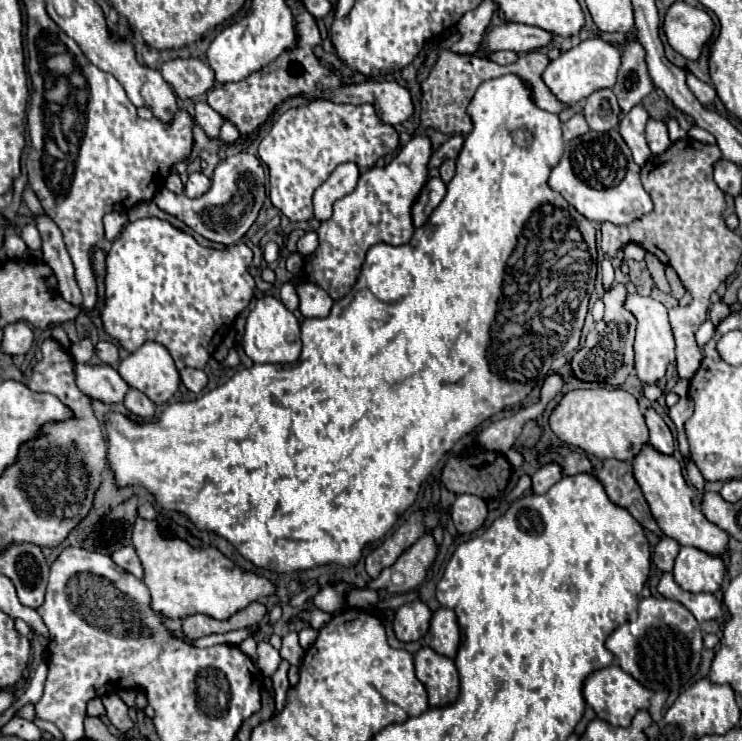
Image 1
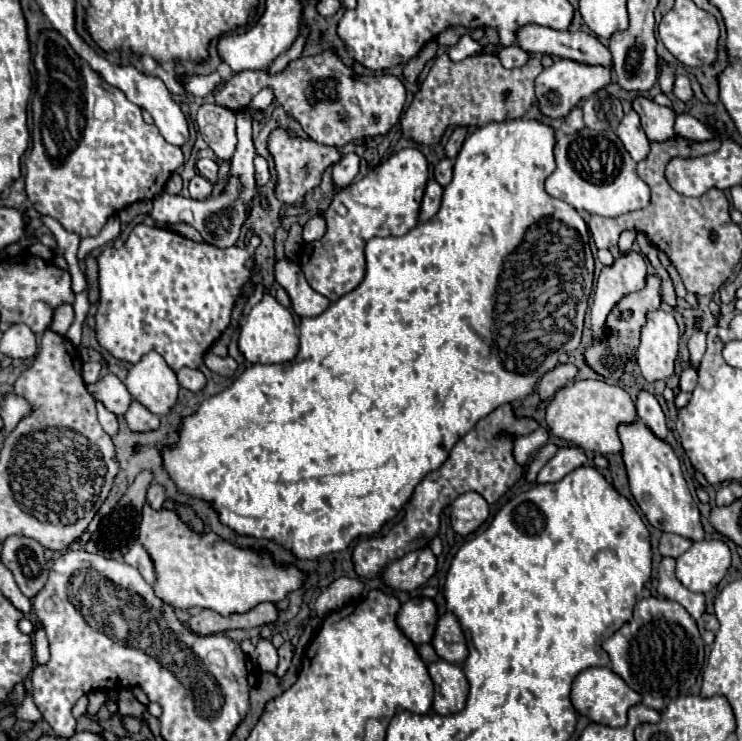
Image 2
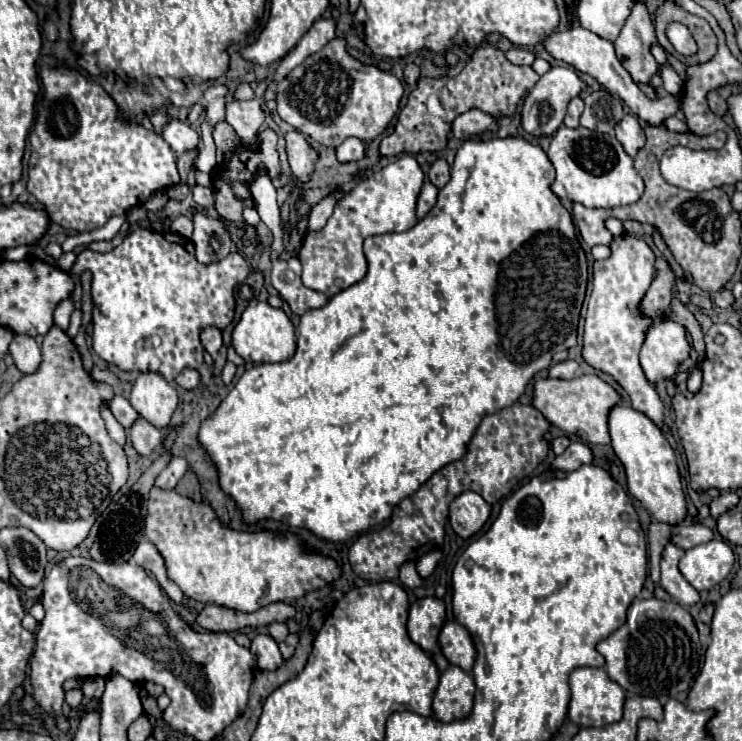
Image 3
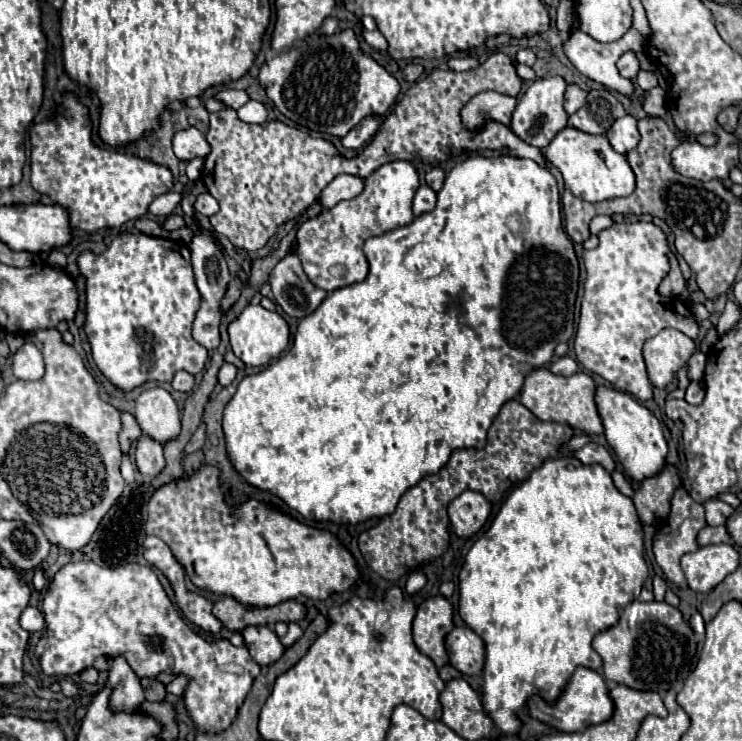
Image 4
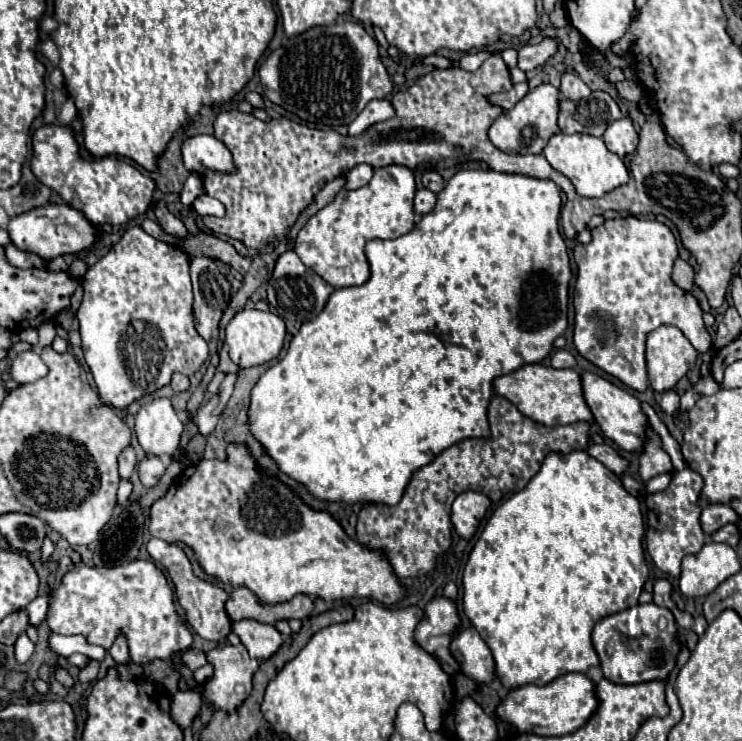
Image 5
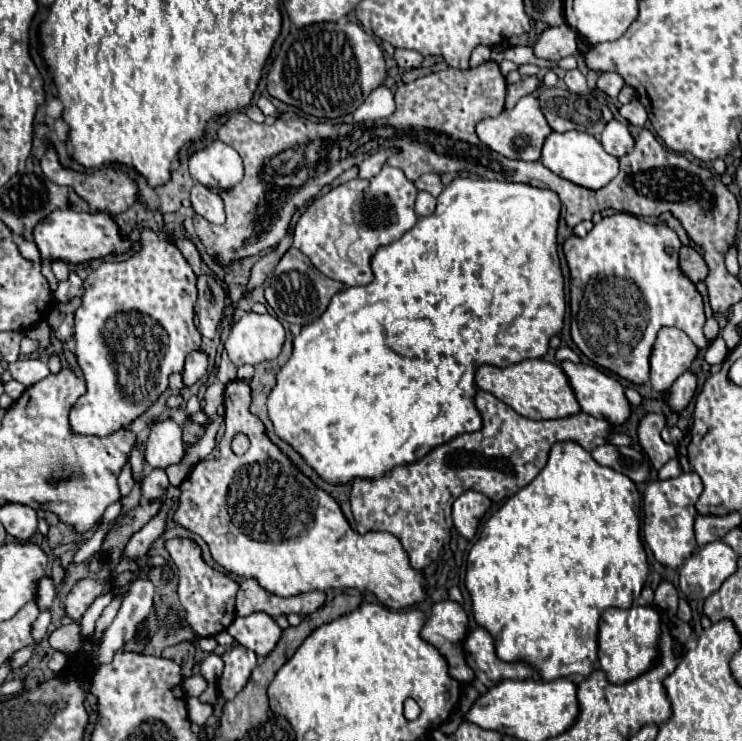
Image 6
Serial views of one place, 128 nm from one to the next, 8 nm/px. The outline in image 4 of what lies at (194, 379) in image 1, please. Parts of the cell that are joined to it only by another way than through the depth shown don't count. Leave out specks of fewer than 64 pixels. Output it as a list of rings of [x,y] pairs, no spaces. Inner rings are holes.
[[[176,372],[174,380],[172,380],[172,388],[174,390],[180,390],[180,392],[190,392],[194,388],[194,376],[190,372]]]

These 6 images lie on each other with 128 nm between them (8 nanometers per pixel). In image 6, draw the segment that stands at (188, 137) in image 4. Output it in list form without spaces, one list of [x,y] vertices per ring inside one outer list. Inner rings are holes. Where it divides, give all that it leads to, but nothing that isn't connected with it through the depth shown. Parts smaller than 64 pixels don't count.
[[[220,140],[196,150],[188,160],[188,168],[190,176],[204,186],[228,190],[242,180],[240,154]]]

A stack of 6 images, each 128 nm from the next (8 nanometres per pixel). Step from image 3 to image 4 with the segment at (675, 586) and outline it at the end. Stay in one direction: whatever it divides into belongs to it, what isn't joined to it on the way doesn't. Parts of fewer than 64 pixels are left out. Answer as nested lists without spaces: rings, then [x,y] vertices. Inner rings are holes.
[[[678,488],[672,496],[672,510],[670,510],[670,518],[660,524],[660,528],[656,530],[654,536],[654,556],[656,556],[656,564],[662,568],[664,576],[668,582],[676,584],[678,588],[686,588],[686,580],[684,580],[684,572],[680,566],[680,558],[688,552],[696,552],[698,544],[696,544],[696,534],[706,526],[706,518],[704,518],[704,506],[694,502],[690,498],[690,494],[684,488]]]

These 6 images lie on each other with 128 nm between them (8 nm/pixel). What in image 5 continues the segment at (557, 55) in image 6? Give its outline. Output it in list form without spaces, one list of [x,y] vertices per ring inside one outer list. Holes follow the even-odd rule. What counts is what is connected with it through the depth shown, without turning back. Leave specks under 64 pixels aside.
[[[544,38],[540,44],[534,44],[534,46],[522,46],[518,50],[518,68],[522,68],[524,72],[530,72],[536,66],[542,66],[554,52],[556,52],[554,38]]]

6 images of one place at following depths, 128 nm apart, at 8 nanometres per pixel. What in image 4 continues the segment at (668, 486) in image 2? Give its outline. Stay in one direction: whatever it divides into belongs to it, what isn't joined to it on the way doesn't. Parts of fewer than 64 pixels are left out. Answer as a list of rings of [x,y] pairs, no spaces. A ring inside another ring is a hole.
[[[598,386],[596,406],[598,406],[600,418],[604,424],[604,436],[606,436],[608,444],[612,446],[616,458],[624,466],[626,474],[634,482],[640,484],[642,480],[652,478],[664,470],[668,444],[666,444],[666,438],[662,432],[662,424],[658,422],[658,418],[654,414],[650,414],[650,410],[642,402],[634,400],[626,392]]]

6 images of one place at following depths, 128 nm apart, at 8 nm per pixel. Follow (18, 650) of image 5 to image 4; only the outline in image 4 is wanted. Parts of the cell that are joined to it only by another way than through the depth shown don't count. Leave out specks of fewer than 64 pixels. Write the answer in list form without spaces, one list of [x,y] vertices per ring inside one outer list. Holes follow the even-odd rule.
[[[26,608],[20,616],[20,626],[28,632],[40,632],[44,630],[44,618],[38,608]]]

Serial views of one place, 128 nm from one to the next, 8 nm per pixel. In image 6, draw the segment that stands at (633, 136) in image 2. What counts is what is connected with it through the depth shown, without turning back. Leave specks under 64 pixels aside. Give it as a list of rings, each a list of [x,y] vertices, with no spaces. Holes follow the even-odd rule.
[[[612,120],[606,124],[600,142],[604,146],[604,150],[616,158],[622,158],[624,154],[632,152],[632,134],[628,130],[628,124]]]

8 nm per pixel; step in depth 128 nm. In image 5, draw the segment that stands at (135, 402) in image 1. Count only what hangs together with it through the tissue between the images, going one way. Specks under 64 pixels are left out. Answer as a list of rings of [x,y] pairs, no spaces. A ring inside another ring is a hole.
[[[146,456],[144,460],[138,462],[138,476],[146,488],[154,486],[164,472],[166,472],[166,462],[160,456]]]

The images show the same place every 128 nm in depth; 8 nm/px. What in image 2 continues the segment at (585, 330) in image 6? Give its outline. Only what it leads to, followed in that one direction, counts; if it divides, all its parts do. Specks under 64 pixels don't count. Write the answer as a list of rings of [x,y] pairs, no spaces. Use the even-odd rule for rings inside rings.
[[[628,252],[626,256],[614,260],[612,266],[606,266],[600,272],[592,304],[592,326],[598,338],[604,332],[606,316],[614,308],[614,304],[622,296],[644,288],[644,278],[646,278],[646,258],[638,252]],[[640,392],[638,400],[636,400],[636,410],[638,410],[640,422],[644,422],[654,436],[658,436],[660,440],[666,440],[668,428],[666,428],[664,412],[662,412],[656,396],[652,396],[648,392]]]

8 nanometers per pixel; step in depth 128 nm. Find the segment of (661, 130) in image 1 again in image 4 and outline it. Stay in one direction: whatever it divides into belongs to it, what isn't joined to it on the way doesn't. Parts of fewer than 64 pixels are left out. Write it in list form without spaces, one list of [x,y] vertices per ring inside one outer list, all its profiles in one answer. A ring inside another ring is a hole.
[[[630,28],[620,40],[616,42],[610,42],[610,44],[602,44],[598,40],[592,40],[592,36],[588,36],[586,32],[580,32],[580,30],[574,30],[568,40],[562,44],[564,48],[564,54],[568,56],[568,60],[574,64],[576,70],[580,70],[580,74],[584,74],[586,78],[594,80],[594,82],[600,82],[604,84],[606,88],[612,88],[612,90],[618,90],[620,94],[624,96],[632,96],[634,94],[634,82],[628,80],[628,78],[622,78],[618,68],[616,68],[616,60],[622,56],[622,52],[626,50],[642,50],[644,48],[644,38],[642,34],[636,30],[636,28]]]

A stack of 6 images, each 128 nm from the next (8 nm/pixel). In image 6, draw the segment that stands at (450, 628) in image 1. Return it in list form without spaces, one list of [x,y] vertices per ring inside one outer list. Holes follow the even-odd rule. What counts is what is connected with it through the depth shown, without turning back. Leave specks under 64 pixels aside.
[[[484,628],[468,632],[468,636],[464,638],[464,652],[468,666],[474,670],[476,680],[486,688],[496,686],[500,680],[528,680],[534,674],[528,664],[508,664],[498,660],[494,640]]]

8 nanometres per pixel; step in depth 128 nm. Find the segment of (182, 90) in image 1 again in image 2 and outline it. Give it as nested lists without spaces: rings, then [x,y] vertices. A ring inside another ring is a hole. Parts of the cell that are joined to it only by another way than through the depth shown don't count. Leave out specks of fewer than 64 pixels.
[[[212,72],[212,74],[190,74],[190,76],[178,76],[176,80],[184,86],[184,78],[192,78],[190,80],[190,94],[194,96],[208,96],[210,92],[214,92],[218,88],[218,84],[222,82],[222,78],[218,76],[218,72]]]

